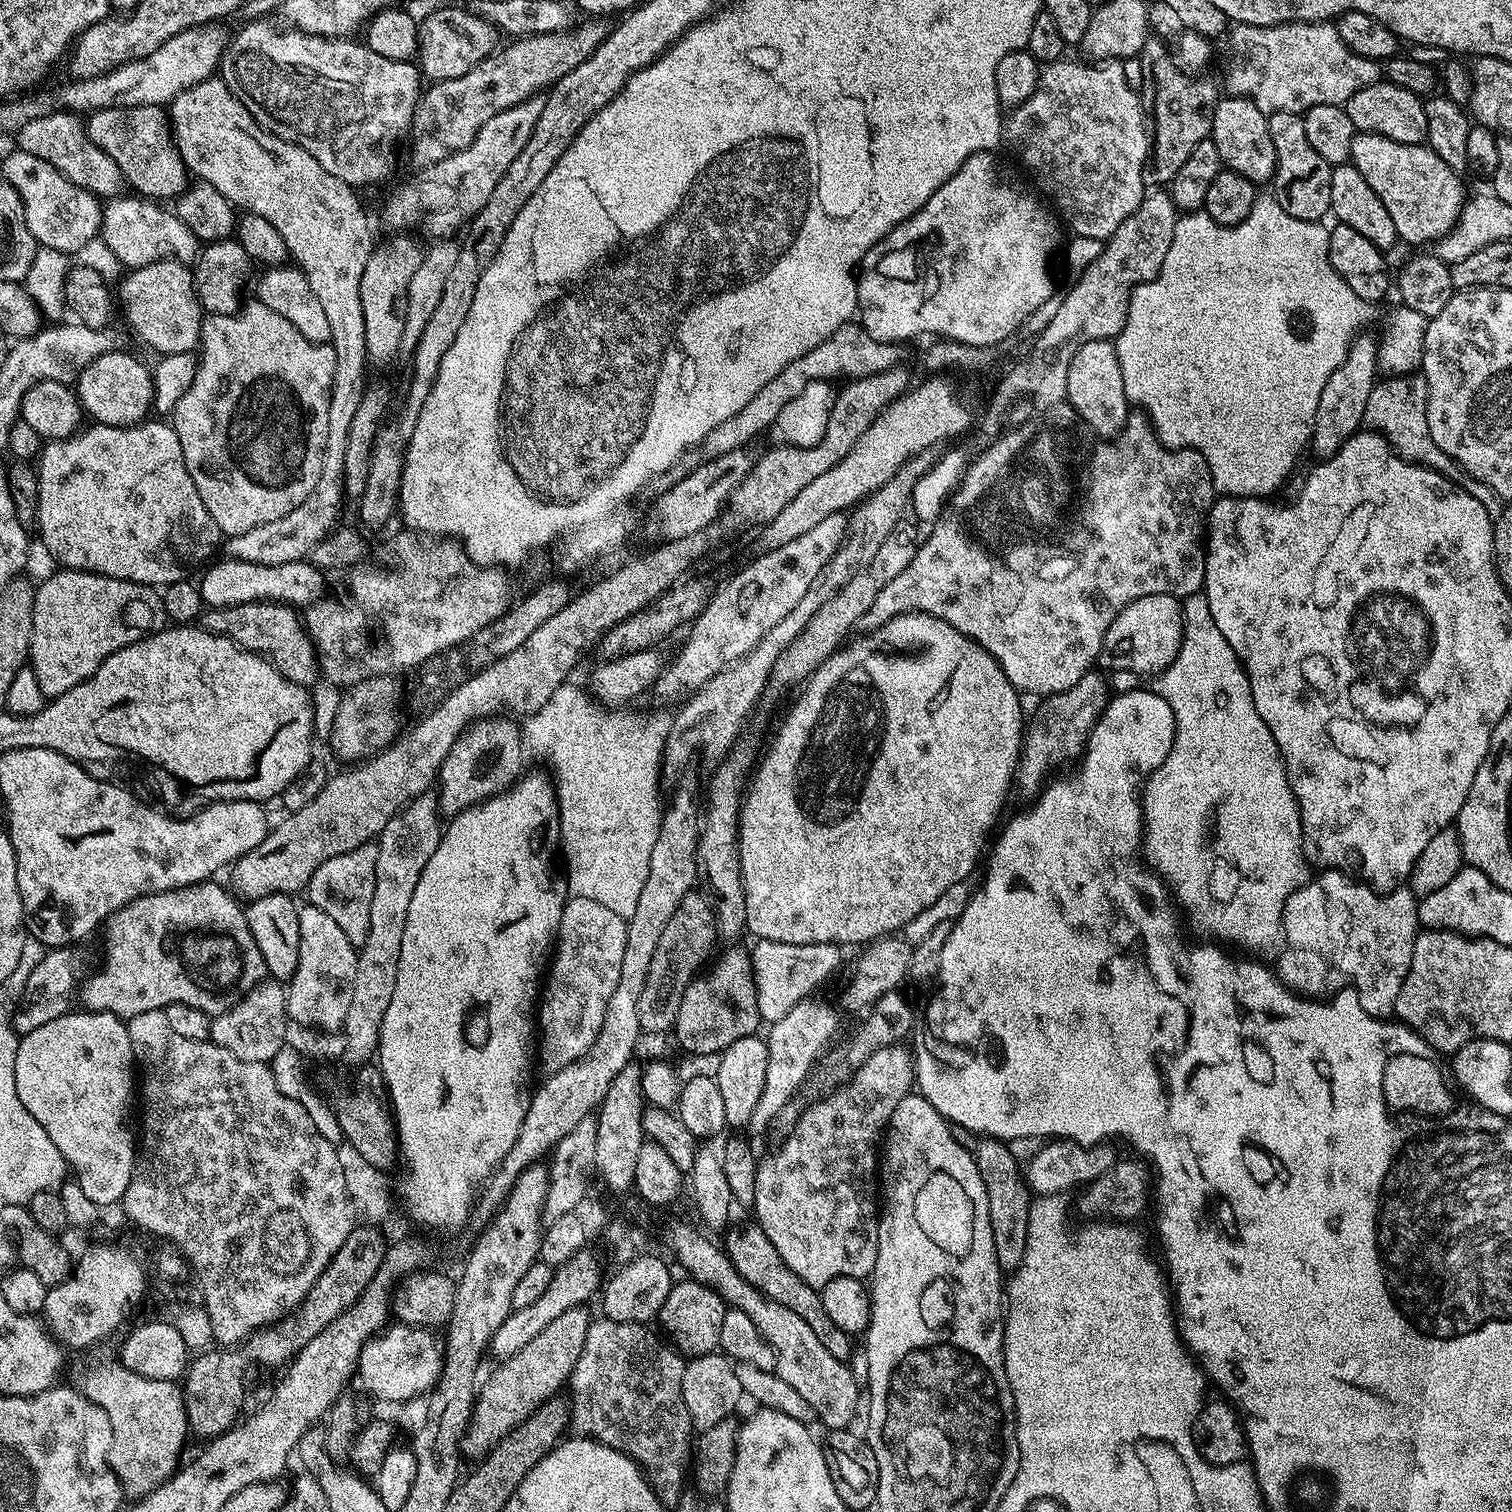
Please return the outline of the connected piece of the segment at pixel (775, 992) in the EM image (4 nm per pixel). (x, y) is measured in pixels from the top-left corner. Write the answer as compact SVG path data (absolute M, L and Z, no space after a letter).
M757 939L756 945L751 945L752 973L755 976L756 993L758 994L758 1010L760 1019L764 1022L773 1022L785 1018L798 1002L811 997L816 987L835 970L840 964L839 944L791 944L790 942L774 942L773 940Z

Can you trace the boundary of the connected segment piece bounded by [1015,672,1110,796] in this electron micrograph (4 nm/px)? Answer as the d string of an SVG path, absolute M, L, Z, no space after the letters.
M1085 673L1068 691L1060 692L1045 701L1036 718L1029 721L1022 738L1020 761L1017 764L1017 790L1019 788L1026 794L1037 795L1049 769L1052 770L1075 757L1077 759L1087 747L1088 735L1110 699L1110 691L1108 692L1101 678L1103 675L1094 673Z

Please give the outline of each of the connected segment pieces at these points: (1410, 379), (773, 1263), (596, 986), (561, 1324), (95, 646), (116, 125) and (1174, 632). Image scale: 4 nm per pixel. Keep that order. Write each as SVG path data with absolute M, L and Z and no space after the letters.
M1389 375L1387 379L1381 379L1373 388L1370 398L1366 398L1363 427L1384 437L1393 452L1401 456L1403 460L1409 460L1412 464L1420 464L1423 468L1432 468L1450 482L1457 484L1462 490L1474 494L1474 498L1478 498L1478 502L1486 506L1486 514L1492 520L1499 518L1505 506L1505 501L1501 500L1499 494L1490 490L1490 486L1466 475L1459 464L1453 462L1442 450L1438 450L1434 438L1430 438L1430 426L1426 418L1428 383L1424 375Z
M749 1222L749 1224L742 1225L741 1228L732 1226L727 1229L727 1234L728 1257L734 1262L734 1266L742 1274L742 1278L746 1278L746 1282L750 1282L763 1296L769 1296L774 1302L782 1302L782 1306L794 1310L794 1314L801 1316L806 1322L806 1326L810 1326L810 1330L814 1330L814 1334L818 1334L822 1346L826 1346L826 1350L830 1350L830 1354L834 1354L834 1358L847 1361L854 1352L852 1349L853 1337L847 1332L838 1330L838 1326L834 1326L830 1314L826 1314L826 1306L822 1306L819 1291L806 1282L802 1282L802 1278L798 1278L798 1274L794 1274L794 1270L790 1270L790 1266L786 1266L786 1262L782 1262L782 1254L778 1254L778 1250L774 1250L774 1242L770 1242L770 1238L766 1238L766 1234L760 1229L759 1224Z
M572 896L565 903L554 941L554 955L546 972L542 999L538 1004L538 1048L540 1044L540 1060L544 1063L545 1073L557 1072L576 1060L583 1060L599 1038L606 1014L606 1002L610 1002L610 994L614 994L614 986L618 986L618 974L622 974L622 954L626 950L627 929L628 925L621 916L614 914L614 910L606 910L606 906L591 898Z
M584 1306L571 1308L559 1318L554 1318L554 1322L550 1322L550 1326L546 1326L538 1338L530 1338L530 1342L526 1342L518 1354L501 1359L492 1377L479 1385L468 1429L460 1440L461 1453L467 1459L469 1456L472 1462L476 1462L487 1456L495 1444L506 1438L506 1434L526 1422L526 1418L530 1418L538 1406L553 1399L559 1393L556 1391L569 1383L572 1368L578 1362L578 1354L582 1354L582 1342L586 1340L590 1323L588 1310Z
M59 571L54 573L49 580L42 581L40 585L37 583L34 588L36 597L34 598L34 610L32 611L32 637L30 638L30 646L28 647L28 658L30 667L34 670L34 678L38 678L38 686L46 698L55 698L66 694L66 690L70 690L75 684L81 684L83 680L94 675L100 663L106 658L110 658L110 654L122 650L127 644L133 644L135 640L143 640L144 637L151 636L152 633L160 631L166 624L164 597L151 584L140 584L136 580L119 580L118 578L110 578L109 576L99 576L96 572Z
M163 105L134 106L133 108L103 108L87 117L86 125L89 138L93 140L106 154L113 158L121 168L121 172L129 185L136 187L141 197L150 200L175 199L185 191L190 184L190 174L180 151L175 146L171 119Z
M1164 594L1144 595L1128 603L1107 627L1103 648L1097 656L1097 665L1103 671L1158 676L1176 660L1183 637L1183 603L1179 597Z

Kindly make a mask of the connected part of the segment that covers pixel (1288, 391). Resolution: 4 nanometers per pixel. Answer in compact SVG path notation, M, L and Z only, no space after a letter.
M1257 195L1250 214L1241 224L1233 228L1214 222L1202 210L1179 217L1174 226L1174 242L1170 242L1170 254L1162 262L1158 278L1138 286L1132 291L1130 310L1126 326L1116 337L1118 366L1122 370L1125 393L1133 405L1141 404L1151 425L1156 429L1157 438L1168 448L1194 448L1206 458L1212 475L1212 485L1217 493L1243 498L1266 498L1275 488L1284 484L1284 479L1292 472L1296 459L1309 447L1314 414L1318 410L1318 398L1322 398L1322 386L1330 382L1330 374L1342 366L1342 362L1352 349L1354 341L1361 335L1360 327L1368 320L1373 305L1358 298L1344 279L1334 270L1328 257L1328 233L1323 223L1314 220L1299 220L1288 216L1277 202L1275 195Z

